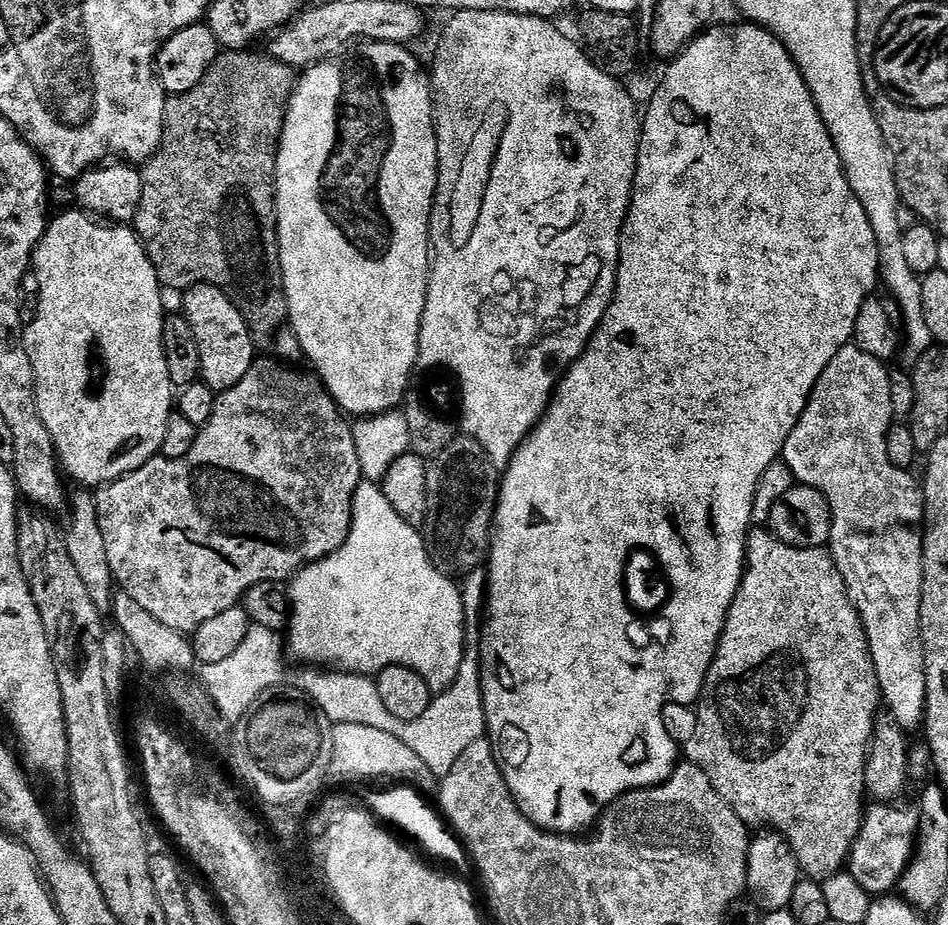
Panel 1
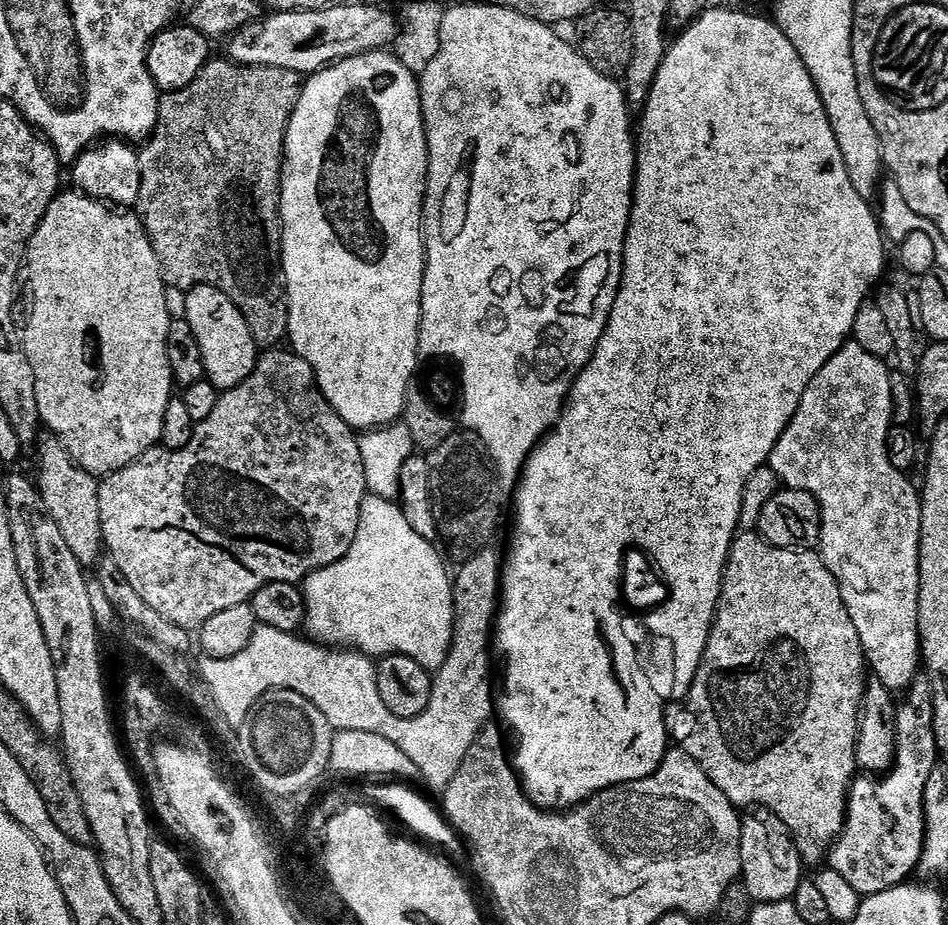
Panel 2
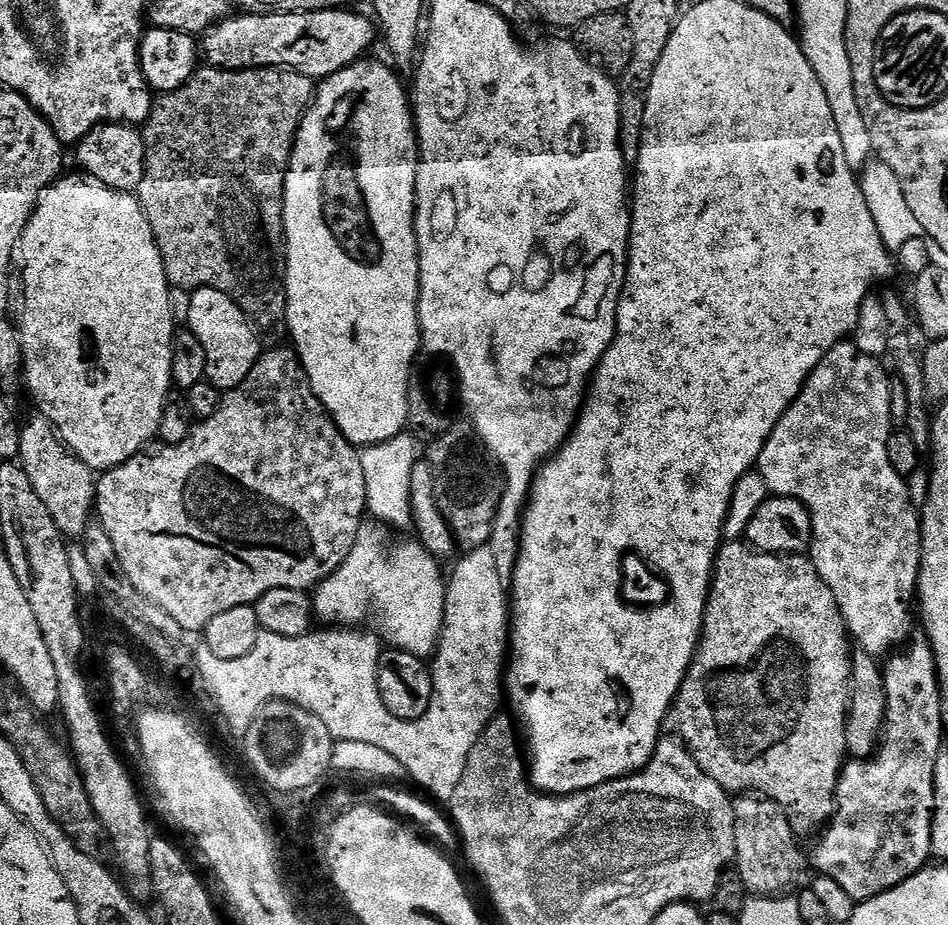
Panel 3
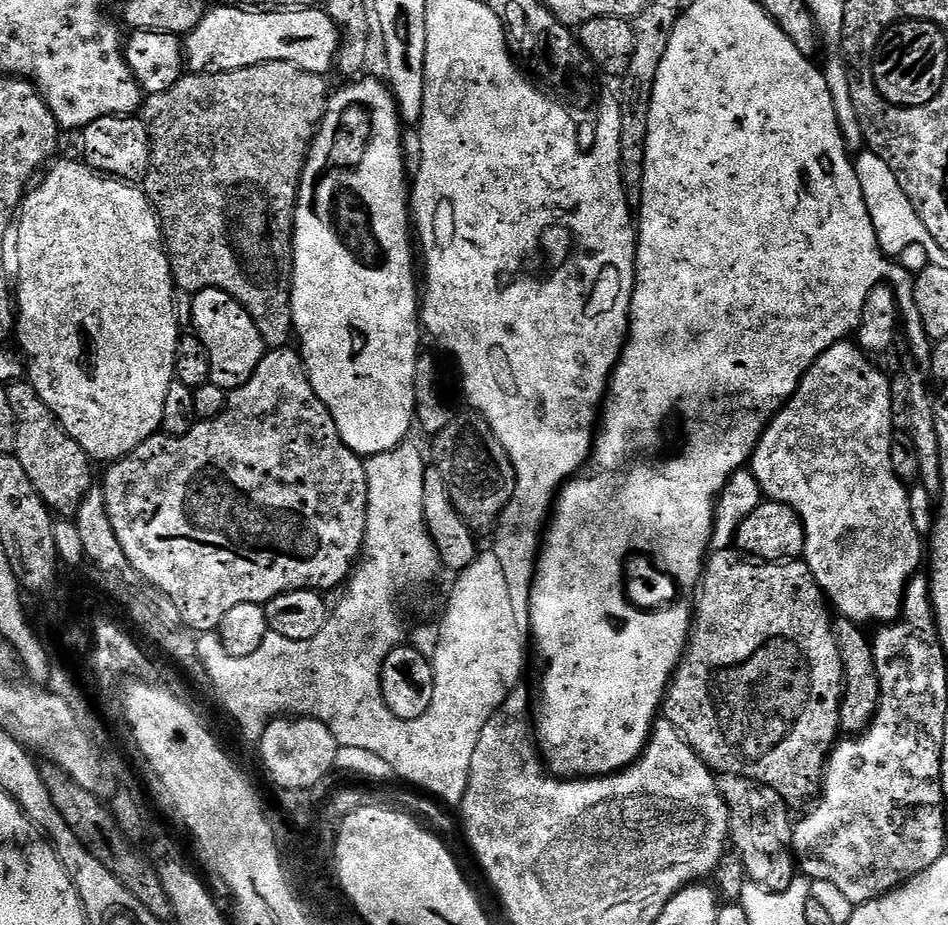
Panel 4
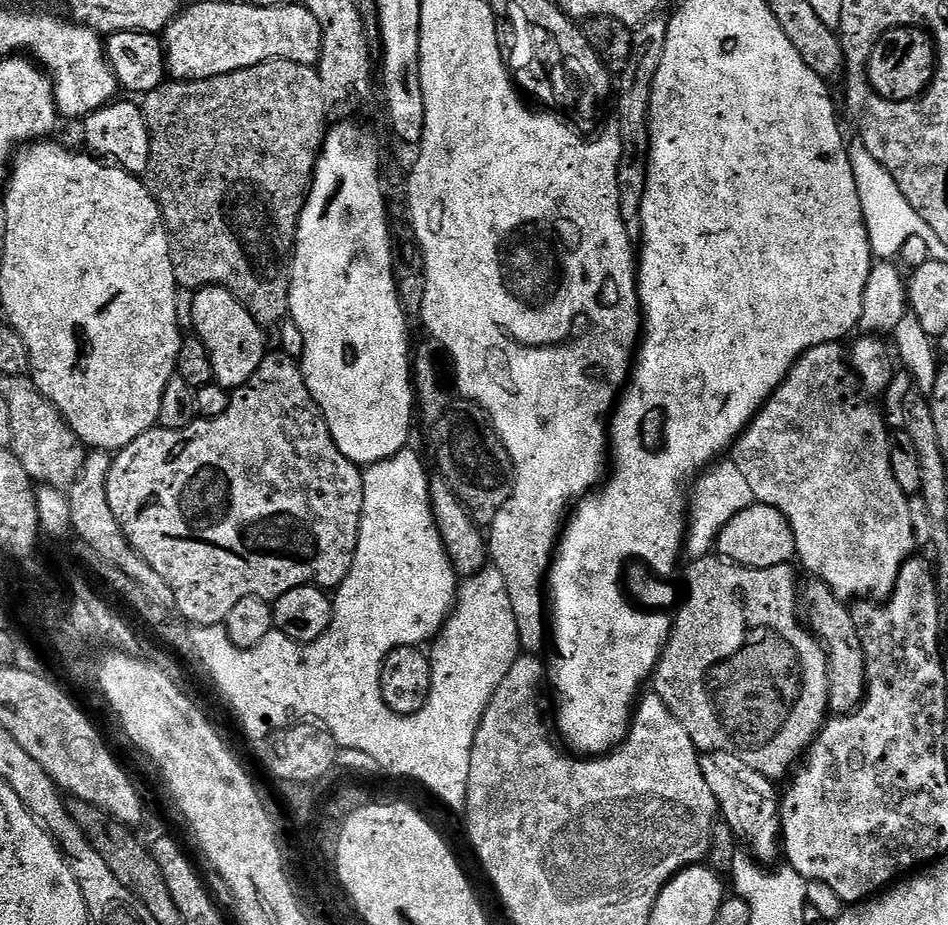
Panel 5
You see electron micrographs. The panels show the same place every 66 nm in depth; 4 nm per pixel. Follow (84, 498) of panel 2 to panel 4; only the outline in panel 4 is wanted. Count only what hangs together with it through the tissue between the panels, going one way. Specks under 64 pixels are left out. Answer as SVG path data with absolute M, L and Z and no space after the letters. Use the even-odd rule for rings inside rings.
M26 380L17 381L7 387L7 393L18 429L14 455L50 510L64 518L73 517L94 484L91 457L66 434L32 384Z

